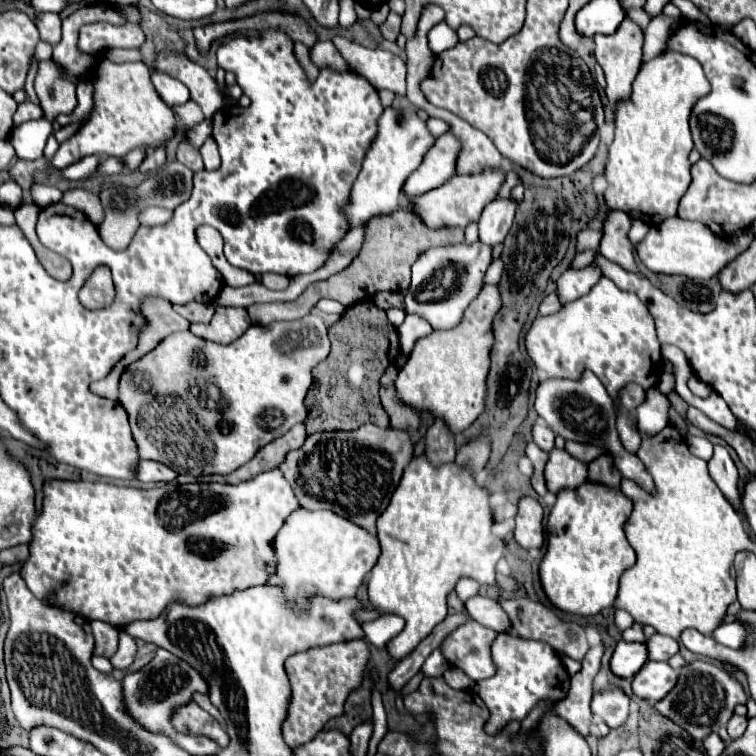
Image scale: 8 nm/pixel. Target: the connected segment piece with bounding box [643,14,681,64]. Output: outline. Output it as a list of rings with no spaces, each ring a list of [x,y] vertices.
[[[663,14],[655,16],[645,30],[645,42],[643,42],[643,64],[647,60],[653,60],[661,50],[665,48],[667,38],[679,28],[681,18],[663,18]]]

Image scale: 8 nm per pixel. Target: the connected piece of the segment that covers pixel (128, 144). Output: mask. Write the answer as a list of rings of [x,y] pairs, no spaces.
[[[101,60],[93,78],[93,110],[89,120],[75,132],[75,150],[71,148],[71,138],[59,144],[55,158],[51,160],[53,170],[61,170],[83,156],[91,154],[109,154],[109,156],[125,156],[135,148],[147,148],[147,152],[155,152],[157,148],[165,148],[171,138],[177,134],[177,116],[173,110],[161,102],[155,92],[147,64],[113,64],[109,60]]]

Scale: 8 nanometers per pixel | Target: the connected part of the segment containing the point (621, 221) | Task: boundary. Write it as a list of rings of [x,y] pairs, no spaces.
[[[609,210],[603,218],[603,238],[601,238],[599,252],[605,258],[621,264],[623,268],[637,272],[635,258],[633,258],[633,244],[627,236],[629,230],[631,230],[631,216],[627,212]]]

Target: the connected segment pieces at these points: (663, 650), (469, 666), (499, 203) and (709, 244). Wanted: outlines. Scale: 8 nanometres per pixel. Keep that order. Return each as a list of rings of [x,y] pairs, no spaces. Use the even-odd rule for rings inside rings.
[[[653,634],[651,638],[647,638],[645,644],[647,644],[647,652],[649,652],[647,660],[669,660],[679,650],[677,640],[663,636],[663,634]]]
[[[469,620],[445,636],[441,652],[451,666],[463,670],[471,680],[479,682],[495,674],[489,652],[493,638],[495,630]]]
[[[495,200],[491,202],[481,218],[479,218],[479,240],[487,246],[497,246],[505,240],[509,228],[511,228],[511,222],[513,222],[513,216],[515,216],[515,208],[517,204],[513,200]]]
[[[673,216],[671,220],[665,220],[663,224],[659,224],[659,228],[651,228],[647,232],[647,236],[635,246],[639,260],[657,274],[681,274],[687,278],[695,278],[695,280],[709,280],[713,276],[719,274],[719,270],[731,262],[735,256],[739,256],[751,242],[753,242],[753,234],[743,232],[743,234],[735,234],[735,238],[717,238],[715,234],[711,234],[711,230],[707,230],[707,226],[699,224],[699,222],[689,222],[689,220],[681,220],[679,216]]]

